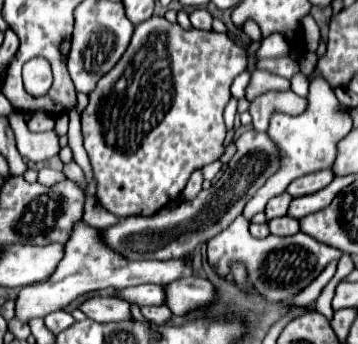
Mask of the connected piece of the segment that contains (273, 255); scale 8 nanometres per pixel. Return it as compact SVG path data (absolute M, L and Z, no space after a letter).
M240 215L234 219L234 223L208 239L208 261L214 265L216 273L220 277L226 277L230 273L232 263L242 263L248 273L248 281L252 283L254 291L264 297L266 301L278 303L292 299L296 293L300 293L304 287L308 287L328 263L338 261L342 253L330 245L324 245L306 233L296 233L290 237L276 237L268 235L264 239L256 239L248 233L248 221Z

